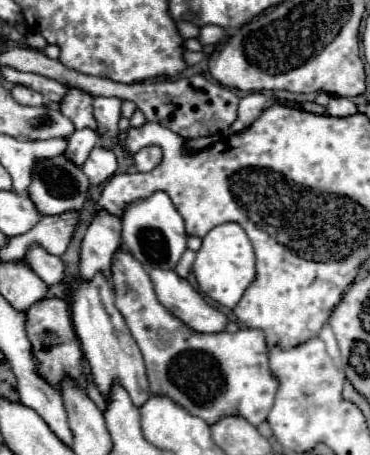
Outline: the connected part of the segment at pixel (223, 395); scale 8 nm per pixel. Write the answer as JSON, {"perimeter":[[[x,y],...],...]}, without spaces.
{"perimeter":[[[117,249],[113,253],[111,285],[115,293],[115,307],[125,317],[127,327],[143,353],[151,393],[161,393],[161,395],[171,397],[175,403],[185,407],[191,415],[205,419],[209,425],[213,425],[225,415],[241,415],[255,427],[267,419],[279,383],[271,375],[271,369],[269,369],[269,361],[267,361],[269,351],[265,345],[263,331],[241,327],[235,333],[227,333],[227,331],[195,333],[191,327],[183,325],[183,321],[179,321],[159,303],[145,267],[139,261],[135,261],[135,257],[131,257],[131,253],[125,249]]]}

